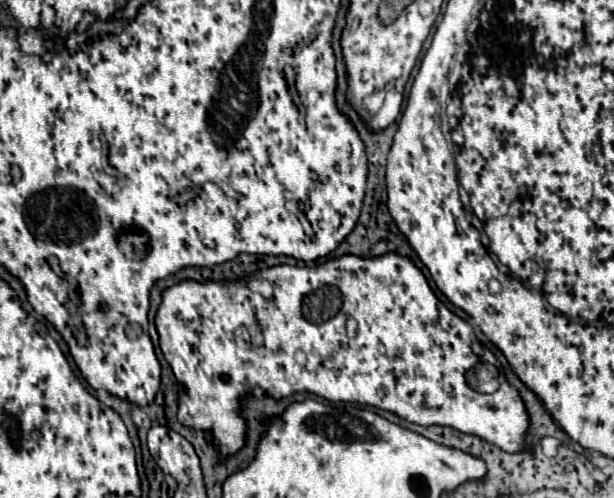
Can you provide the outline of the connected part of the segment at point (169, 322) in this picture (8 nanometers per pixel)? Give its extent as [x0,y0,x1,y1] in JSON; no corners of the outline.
[155,251,533,457]

